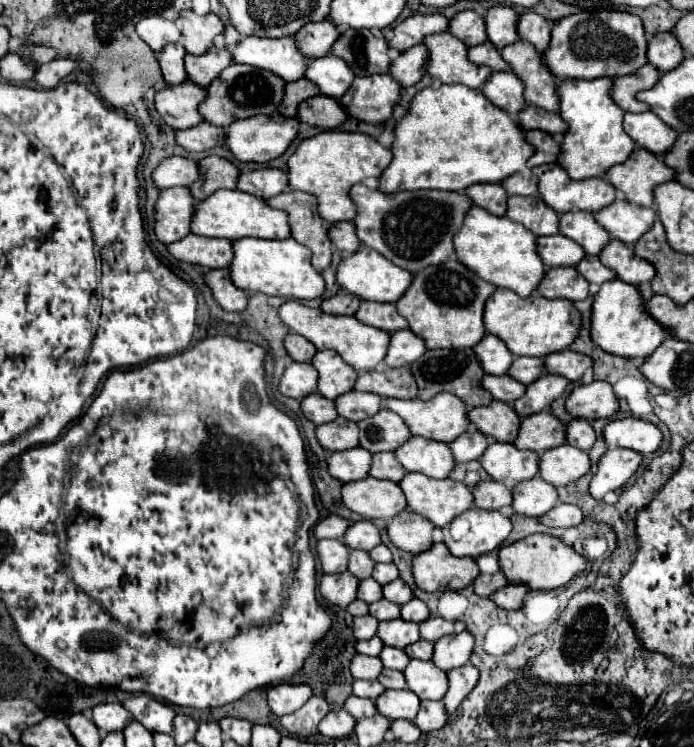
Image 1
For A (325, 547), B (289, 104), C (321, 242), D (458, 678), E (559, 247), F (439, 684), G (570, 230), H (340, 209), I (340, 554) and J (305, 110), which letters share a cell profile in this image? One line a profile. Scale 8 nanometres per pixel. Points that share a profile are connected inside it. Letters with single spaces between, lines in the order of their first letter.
A I
B
C
D
E
F
G
H
J

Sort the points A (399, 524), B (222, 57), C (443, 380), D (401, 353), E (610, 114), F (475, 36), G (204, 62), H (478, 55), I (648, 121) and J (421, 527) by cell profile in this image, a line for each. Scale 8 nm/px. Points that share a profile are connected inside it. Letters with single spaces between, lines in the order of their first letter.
A J
B G
C
D
E
F
H
I

